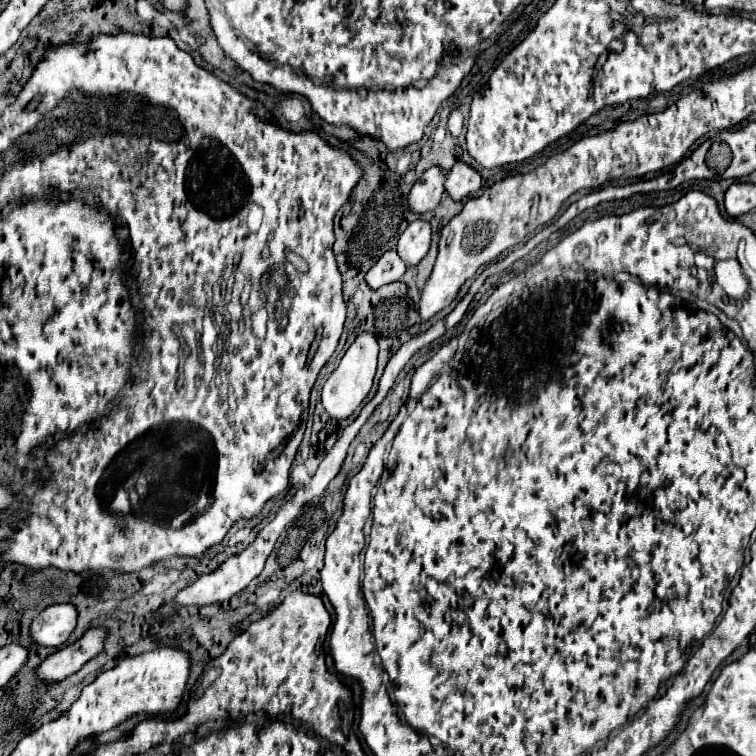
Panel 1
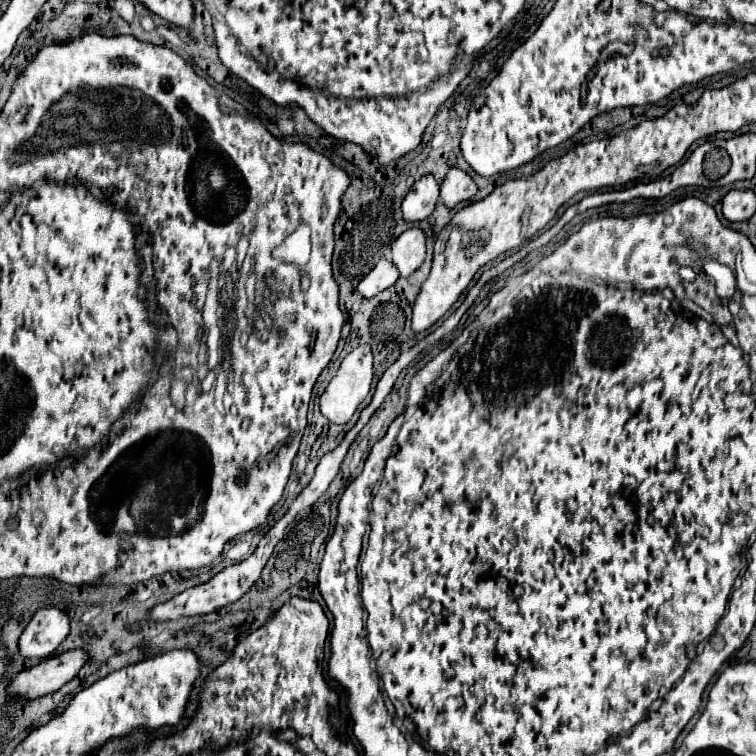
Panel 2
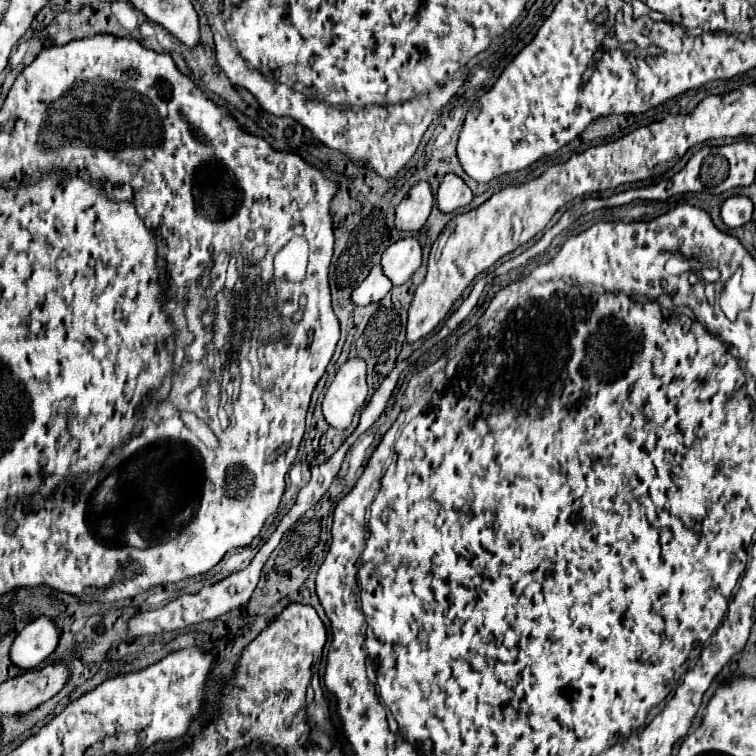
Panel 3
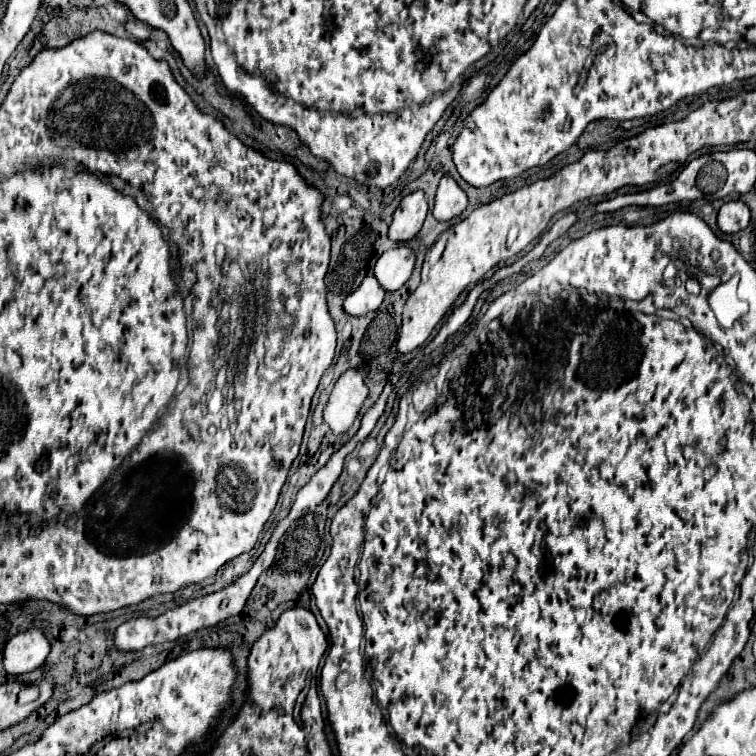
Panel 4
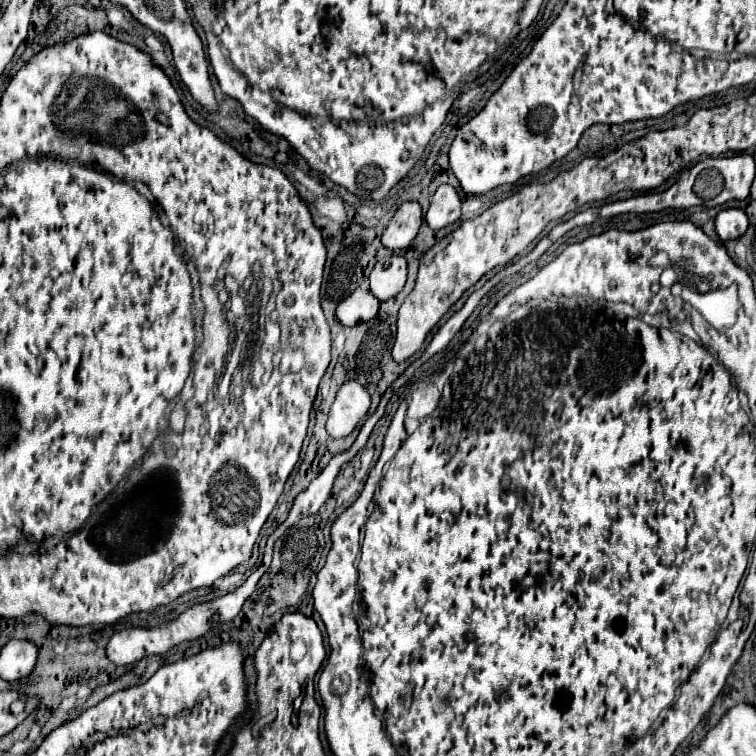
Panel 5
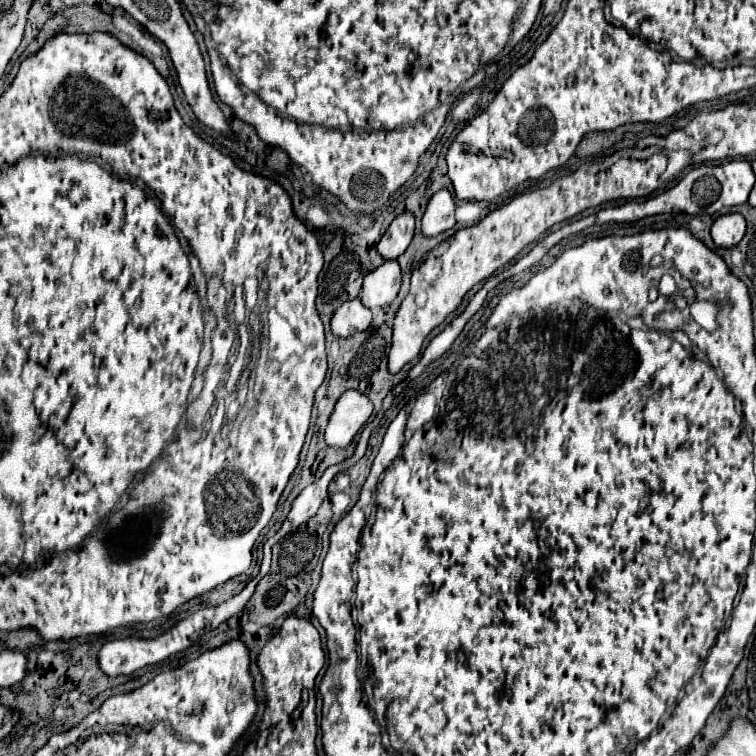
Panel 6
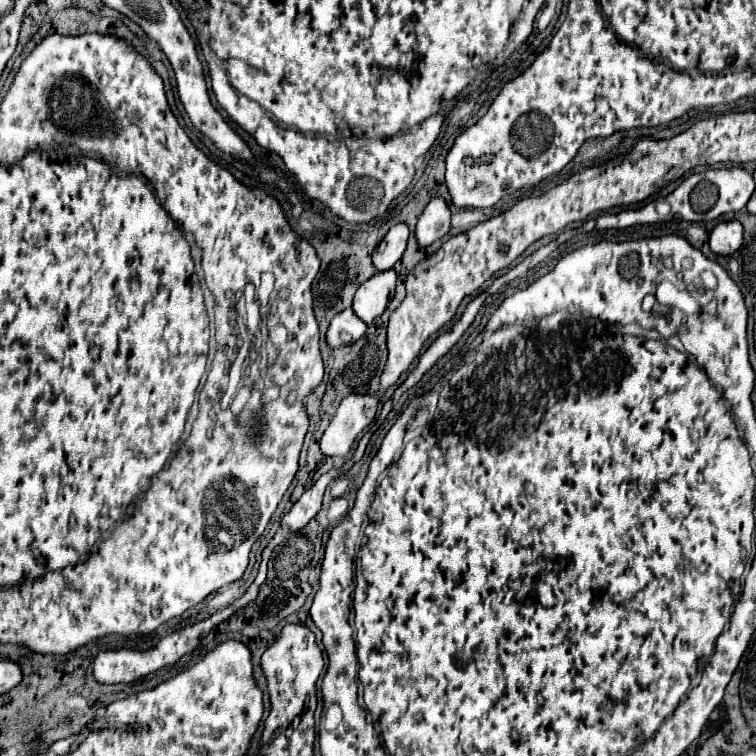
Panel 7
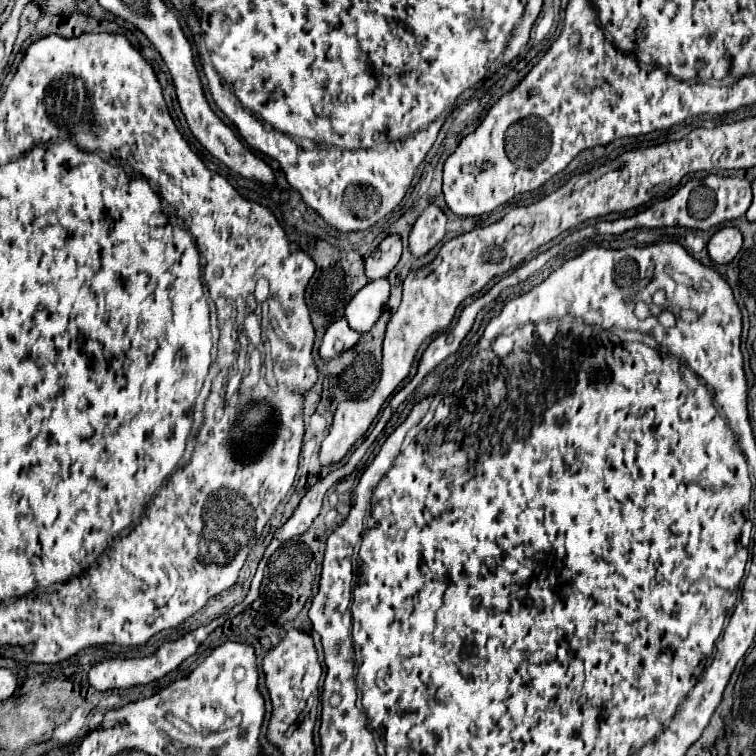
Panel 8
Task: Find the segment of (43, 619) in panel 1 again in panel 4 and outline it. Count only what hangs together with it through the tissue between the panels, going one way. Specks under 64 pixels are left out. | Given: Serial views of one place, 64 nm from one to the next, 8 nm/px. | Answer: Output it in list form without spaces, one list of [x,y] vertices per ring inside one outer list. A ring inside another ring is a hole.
[[[30,630],[16,634],[4,648],[2,666],[8,676],[20,676],[42,666],[50,652],[50,642],[42,630]]]

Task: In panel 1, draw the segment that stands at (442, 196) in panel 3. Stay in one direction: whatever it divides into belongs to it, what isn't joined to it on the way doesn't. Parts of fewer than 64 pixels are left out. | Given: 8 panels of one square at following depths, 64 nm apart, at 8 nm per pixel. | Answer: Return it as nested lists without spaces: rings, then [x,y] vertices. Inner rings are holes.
[[[458,160],[454,168],[448,172],[444,188],[448,198],[452,198],[454,202],[462,202],[482,188],[482,178],[476,170],[472,170],[470,166]]]

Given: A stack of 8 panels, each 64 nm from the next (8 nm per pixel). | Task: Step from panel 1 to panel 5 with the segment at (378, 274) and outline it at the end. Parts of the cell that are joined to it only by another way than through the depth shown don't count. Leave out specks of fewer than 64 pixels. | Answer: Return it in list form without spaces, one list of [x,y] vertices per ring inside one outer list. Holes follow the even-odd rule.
[[[366,286],[352,292],[336,308],[336,320],[340,326],[346,328],[362,322],[370,322],[376,318],[376,314],[378,314],[378,300],[368,292]]]

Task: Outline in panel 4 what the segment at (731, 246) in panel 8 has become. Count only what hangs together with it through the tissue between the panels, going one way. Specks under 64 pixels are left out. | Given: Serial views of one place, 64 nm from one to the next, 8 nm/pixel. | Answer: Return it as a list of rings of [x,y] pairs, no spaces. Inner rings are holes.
[[[726,202],[718,210],[718,228],[722,234],[736,234],[750,224],[750,212],[744,202]]]

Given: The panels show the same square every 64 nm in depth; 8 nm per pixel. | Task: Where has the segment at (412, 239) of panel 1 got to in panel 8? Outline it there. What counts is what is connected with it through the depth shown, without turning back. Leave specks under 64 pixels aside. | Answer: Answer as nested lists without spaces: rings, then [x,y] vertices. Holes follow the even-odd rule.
[[[388,278],[366,284],[358,294],[354,294],[354,298],[344,308],[344,318],[348,326],[360,334],[370,332],[370,328],[386,308],[388,296],[390,296]]]

